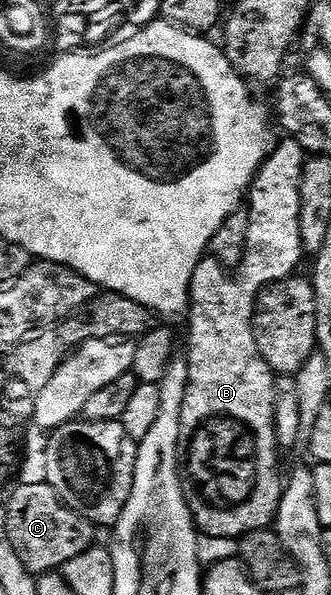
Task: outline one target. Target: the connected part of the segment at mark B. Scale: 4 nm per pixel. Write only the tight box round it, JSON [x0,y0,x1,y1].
[179,138,307,541]

